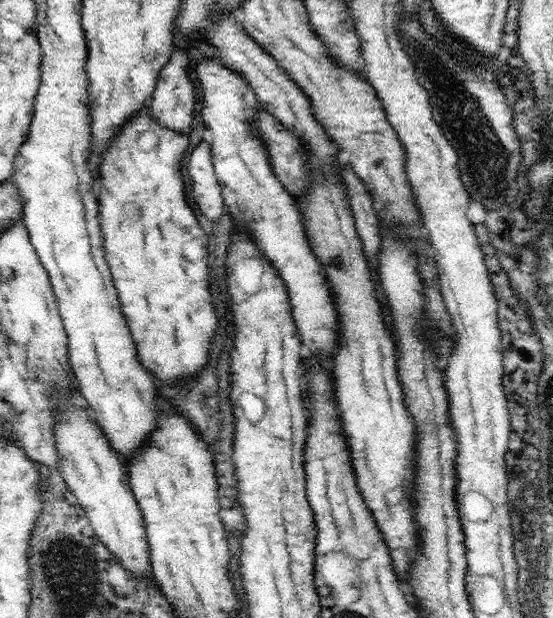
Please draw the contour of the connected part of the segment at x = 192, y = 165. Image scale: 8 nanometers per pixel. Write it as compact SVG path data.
M205 138L192 151L188 158L188 174L192 179L192 194L198 204L198 208L204 212L204 216L212 222L216 222L224 215L222 186L218 182L213 162L210 141Z

